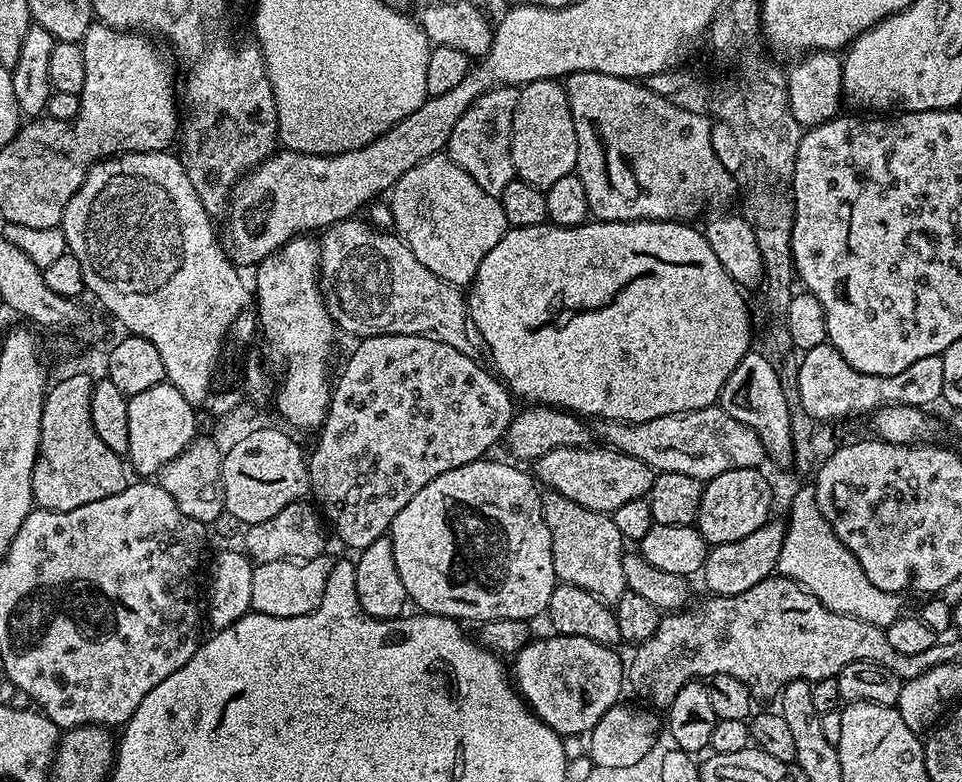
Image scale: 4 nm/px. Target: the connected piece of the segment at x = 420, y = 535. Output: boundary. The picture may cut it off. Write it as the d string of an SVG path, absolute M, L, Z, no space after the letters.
M493 458L475 460L466 466L458 466L454 470L446 470L446 474L438 474L434 482L422 486L402 510L394 518L390 529L390 539L394 546L394 562L398 565L398 574L402 578L402 586L406 586L406 594L413 605L417 604L420 612L433 612L435 616L450 616L454 620L469 622L483 622L486 620L501 620L514 618L515 620L535 621L535 616L543 617L548 610L550 594L554 594L558 583L552 557L552 543L550 542L550 526L546 526L546 518L542 514L542 492L537 481L531 475L527 476L515 463L499 464Z

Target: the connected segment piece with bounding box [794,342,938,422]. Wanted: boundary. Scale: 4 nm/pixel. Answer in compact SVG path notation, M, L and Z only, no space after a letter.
M827 342L814 346L814 350L803 353L799 357L800 368L795 369L799 397L802 398L803 409L817 422L823 420L840 420L843 416L860 416L863 412L875 413L878 408L888 404L898 406L914 406L927 409L928 404L938 400L935 391L928 392L928 367L930 361L918 358L914 366L906 366L906 370L898 374L883 376L882 374L862 374L862 370L854 370L838 350Z

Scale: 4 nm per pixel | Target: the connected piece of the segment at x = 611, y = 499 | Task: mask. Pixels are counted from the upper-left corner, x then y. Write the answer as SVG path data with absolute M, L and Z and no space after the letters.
M596 447L559 448L550 450L550 454L542 454L542 458L534 461L537 472L535 475L539 483L548 484L544 486L551 491L558 492L570 498L570 502L578 502L578 506L586 506L595 512L611 514L625 502L645 499L652 489L657 474L656 469L616 448Z

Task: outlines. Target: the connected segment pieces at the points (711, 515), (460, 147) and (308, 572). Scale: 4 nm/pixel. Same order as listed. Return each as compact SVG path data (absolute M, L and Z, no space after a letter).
M760 468L726 470L704 484L694 527L710 546L736 542L767 524L773 512L770 486Z
M512 86L491 88L468 107L462 118L458 118L454 130L448 136L448 157L470 174L482 186L482 190L486 190L486 194L497 198L502 190L506 190L506 186L510 186L512 180L517 179L510 154L510 142L514 110L518 106L519 97L519 91Z
M327 555L314 557L312 560L282 560L256 564L253 567L251 583L251 611L270 614L278 618L294 618L310 614L319 606L328 587L328 575L332 569Z

